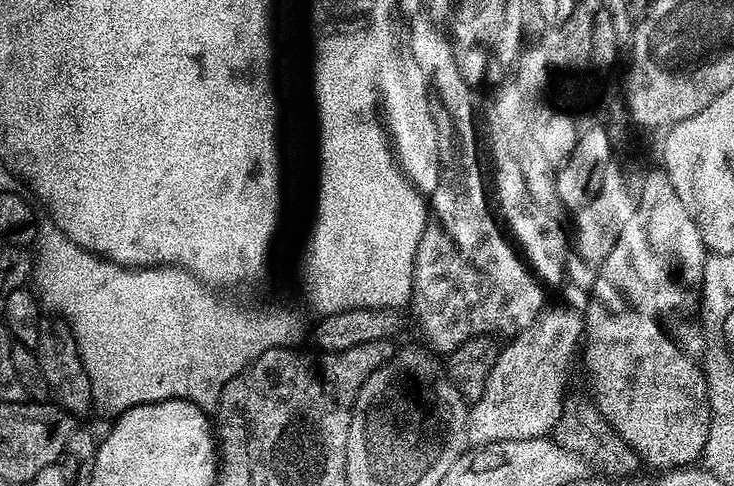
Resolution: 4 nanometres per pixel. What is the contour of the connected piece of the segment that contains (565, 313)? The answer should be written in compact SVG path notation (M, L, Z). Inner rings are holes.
M575 266L569 267L566 272L566 283L563 285L562 293L564 292L564 300L568 304L560 304L557 308L549 307L547 310L540 313L540 316L534 323L525 328L521 328L519 332L515 333L513 344L508 344L499 349L496 353L496 361L494 366L490 370L490 378L486 382L486 390L482 394L482 398L478 398L471 405L468 414L468 443L472 446L487 446L493 444L500 444L504 442L510 442L511 440L520 439L538 439L540 437L547 437L549 433L553 431L560 417L560 405L562 403L562 397L565 395L566 389L564 389L564 383L568 380L568 367L572 364L572 359L577 359L578 349L582 344L582 337L584 336L584 311L588 307L590 299L590 293L592 285L596 283L596 277L598 275L597 269L592 268L575 268Z

